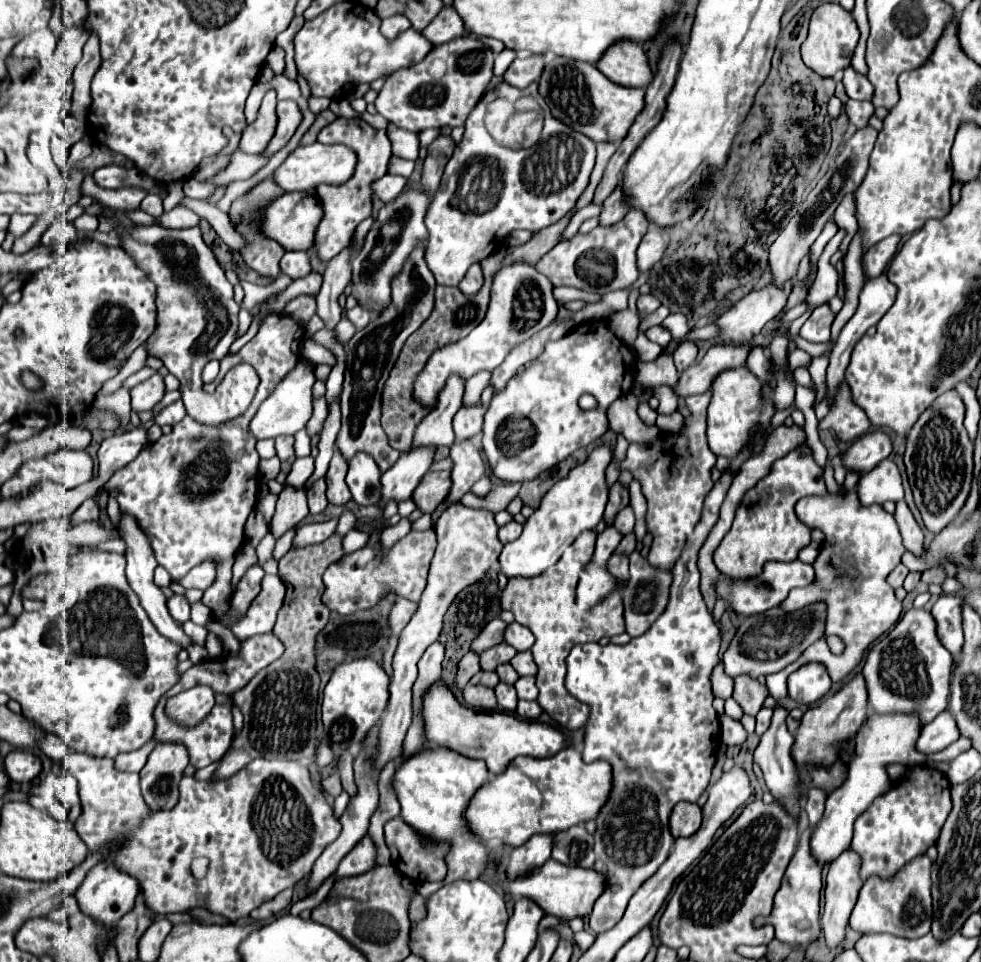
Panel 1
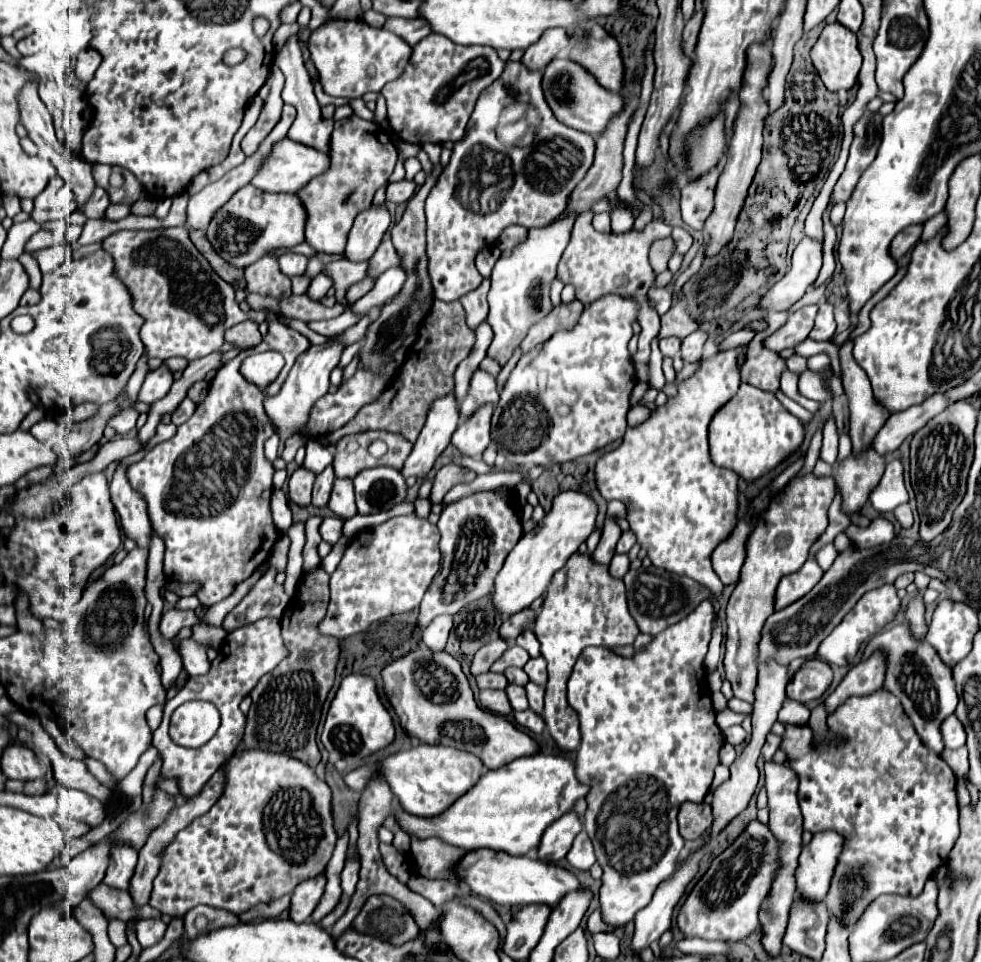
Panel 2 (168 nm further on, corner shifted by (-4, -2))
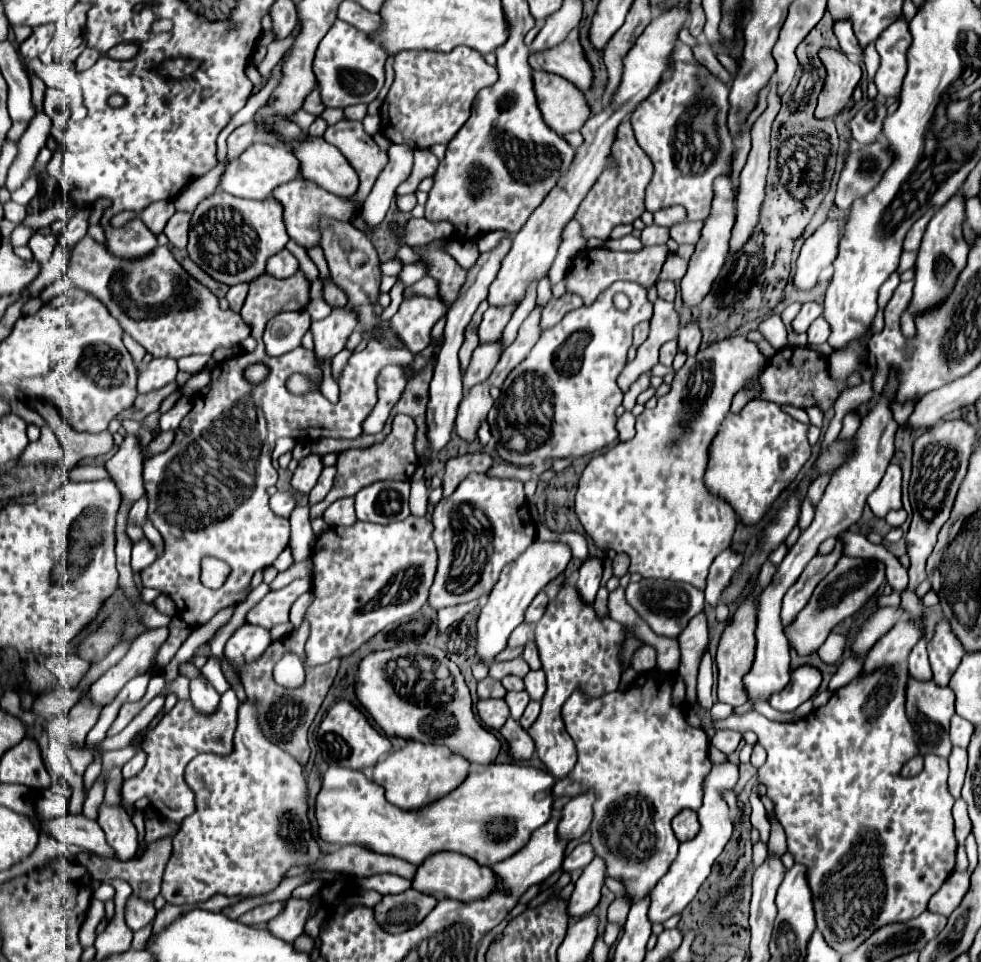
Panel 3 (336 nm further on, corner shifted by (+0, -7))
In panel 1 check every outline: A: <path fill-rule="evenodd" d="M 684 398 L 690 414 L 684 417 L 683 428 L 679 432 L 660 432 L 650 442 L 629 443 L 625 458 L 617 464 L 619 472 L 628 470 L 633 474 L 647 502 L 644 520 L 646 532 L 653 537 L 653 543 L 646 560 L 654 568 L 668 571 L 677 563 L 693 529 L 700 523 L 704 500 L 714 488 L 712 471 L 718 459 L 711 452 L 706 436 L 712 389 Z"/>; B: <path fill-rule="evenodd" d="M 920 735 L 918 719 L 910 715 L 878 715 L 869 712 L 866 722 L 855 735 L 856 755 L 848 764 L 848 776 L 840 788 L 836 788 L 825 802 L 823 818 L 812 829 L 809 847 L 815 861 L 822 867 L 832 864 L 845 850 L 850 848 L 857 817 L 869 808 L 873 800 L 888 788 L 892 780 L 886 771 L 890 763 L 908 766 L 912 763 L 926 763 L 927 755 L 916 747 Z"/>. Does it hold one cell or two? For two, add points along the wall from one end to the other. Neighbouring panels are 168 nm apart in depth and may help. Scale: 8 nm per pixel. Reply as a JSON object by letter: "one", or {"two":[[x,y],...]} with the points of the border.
{"A":"one","B":"one"}

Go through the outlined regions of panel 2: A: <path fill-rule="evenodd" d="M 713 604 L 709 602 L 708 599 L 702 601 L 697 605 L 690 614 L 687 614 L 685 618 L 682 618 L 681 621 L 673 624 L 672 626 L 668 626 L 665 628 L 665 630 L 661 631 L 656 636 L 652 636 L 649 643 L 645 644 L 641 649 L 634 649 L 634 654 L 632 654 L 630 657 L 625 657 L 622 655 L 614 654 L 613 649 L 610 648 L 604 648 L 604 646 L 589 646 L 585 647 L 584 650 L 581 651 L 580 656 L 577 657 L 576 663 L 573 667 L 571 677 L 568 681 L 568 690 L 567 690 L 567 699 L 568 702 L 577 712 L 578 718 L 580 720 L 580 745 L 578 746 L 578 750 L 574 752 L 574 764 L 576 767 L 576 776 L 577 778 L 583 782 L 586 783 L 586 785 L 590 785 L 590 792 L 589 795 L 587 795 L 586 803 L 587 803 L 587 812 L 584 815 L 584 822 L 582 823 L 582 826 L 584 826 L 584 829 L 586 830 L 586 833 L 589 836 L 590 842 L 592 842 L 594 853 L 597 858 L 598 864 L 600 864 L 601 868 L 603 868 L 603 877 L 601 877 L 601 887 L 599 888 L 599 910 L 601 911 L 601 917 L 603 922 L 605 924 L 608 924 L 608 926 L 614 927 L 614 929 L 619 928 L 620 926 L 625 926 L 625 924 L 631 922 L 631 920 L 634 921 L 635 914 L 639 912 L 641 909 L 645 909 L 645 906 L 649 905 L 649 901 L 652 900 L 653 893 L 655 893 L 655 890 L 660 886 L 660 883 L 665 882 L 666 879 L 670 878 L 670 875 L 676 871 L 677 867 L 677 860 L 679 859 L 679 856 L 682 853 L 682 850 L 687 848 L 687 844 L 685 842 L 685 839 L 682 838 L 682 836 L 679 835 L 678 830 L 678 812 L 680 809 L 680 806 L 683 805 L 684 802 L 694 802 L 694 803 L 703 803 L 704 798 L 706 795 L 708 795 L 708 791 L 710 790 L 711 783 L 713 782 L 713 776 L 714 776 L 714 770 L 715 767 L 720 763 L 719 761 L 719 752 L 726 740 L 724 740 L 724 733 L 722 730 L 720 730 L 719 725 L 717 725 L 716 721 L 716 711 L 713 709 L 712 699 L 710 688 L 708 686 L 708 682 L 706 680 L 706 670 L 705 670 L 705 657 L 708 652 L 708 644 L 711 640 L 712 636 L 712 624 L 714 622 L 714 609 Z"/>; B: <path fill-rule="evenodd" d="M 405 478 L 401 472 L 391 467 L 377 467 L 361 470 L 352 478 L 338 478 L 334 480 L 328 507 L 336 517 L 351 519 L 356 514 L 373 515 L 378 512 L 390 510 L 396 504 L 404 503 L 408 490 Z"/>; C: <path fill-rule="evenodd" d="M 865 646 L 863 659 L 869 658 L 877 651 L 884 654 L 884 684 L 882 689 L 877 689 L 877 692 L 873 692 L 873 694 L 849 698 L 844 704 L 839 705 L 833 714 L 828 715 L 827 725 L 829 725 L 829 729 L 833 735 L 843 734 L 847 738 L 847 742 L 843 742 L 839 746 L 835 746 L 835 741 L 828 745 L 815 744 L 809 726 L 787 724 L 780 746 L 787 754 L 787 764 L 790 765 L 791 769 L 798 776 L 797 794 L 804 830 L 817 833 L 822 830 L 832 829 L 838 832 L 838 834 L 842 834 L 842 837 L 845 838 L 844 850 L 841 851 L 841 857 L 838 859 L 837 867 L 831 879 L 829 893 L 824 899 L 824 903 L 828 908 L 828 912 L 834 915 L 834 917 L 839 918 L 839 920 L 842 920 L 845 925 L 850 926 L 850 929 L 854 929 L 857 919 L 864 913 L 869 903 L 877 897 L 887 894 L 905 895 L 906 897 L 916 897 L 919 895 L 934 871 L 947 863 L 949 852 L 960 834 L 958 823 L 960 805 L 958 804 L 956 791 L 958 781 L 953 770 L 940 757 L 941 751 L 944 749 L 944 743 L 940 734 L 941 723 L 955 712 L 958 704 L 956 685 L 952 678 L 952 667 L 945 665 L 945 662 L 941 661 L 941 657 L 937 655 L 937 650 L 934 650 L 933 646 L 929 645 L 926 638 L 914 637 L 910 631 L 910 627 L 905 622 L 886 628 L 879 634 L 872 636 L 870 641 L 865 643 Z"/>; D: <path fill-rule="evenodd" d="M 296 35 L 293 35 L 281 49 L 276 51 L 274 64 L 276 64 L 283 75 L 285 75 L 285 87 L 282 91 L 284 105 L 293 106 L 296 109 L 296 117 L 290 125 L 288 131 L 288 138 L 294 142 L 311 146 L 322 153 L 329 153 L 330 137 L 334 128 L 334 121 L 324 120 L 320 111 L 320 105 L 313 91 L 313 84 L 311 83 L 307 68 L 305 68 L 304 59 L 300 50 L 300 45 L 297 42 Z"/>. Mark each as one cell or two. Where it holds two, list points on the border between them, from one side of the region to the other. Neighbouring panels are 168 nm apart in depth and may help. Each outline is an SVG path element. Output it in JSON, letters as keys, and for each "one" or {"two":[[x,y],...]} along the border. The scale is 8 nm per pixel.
{"A":"one","B":{"two":[[353,479],[355,507],[358,512]]},"C":{"two":[[882,689],[890,692],[898,700],[920,740],[939,755]]},"D":"one"}

